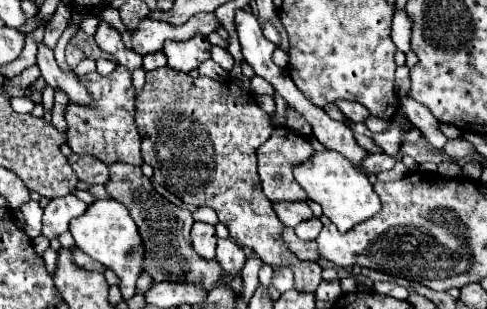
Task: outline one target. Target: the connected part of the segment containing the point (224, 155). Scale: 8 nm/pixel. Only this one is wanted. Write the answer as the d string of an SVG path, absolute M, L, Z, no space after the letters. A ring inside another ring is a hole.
M164 66L164 68L158 68L158 70L152 70L152 72L146 72L146 84L144 88L140 90L140 94L136 94L136 124L138 124L138 132L140 132L140 138L142 138L142 158L146 164L150 164L154 168L154 180L158 184L162 184L166 190L170 190L174 196L178 196L184 204L190 204L190 206L210 206L218 212L218 218L220 222L230 230L230 236L244 248L256 252L266 264L270 264L272 268L280 268L280 266L288 266L292 272L294 272L294 282L296 282L296 290L298 292L316 292L318 284L322 282L322 268L316 264L316 262L304 262L304 260L298 260L288 248L286 244L282 244L282 222L278 220L278 216L274 214L272 210L272 204L270 200L266 200L262 188L260 188L260 180L258 180L258 164L256 164L256 150L260 144L264 144L274 126L270 124L270 116L256 104L256 98L252 94L246 94L242 92L232 80L212 80L208 76L198 76L198 78L192 78L190 74L184 74L184 72L174 72L172 68Z

